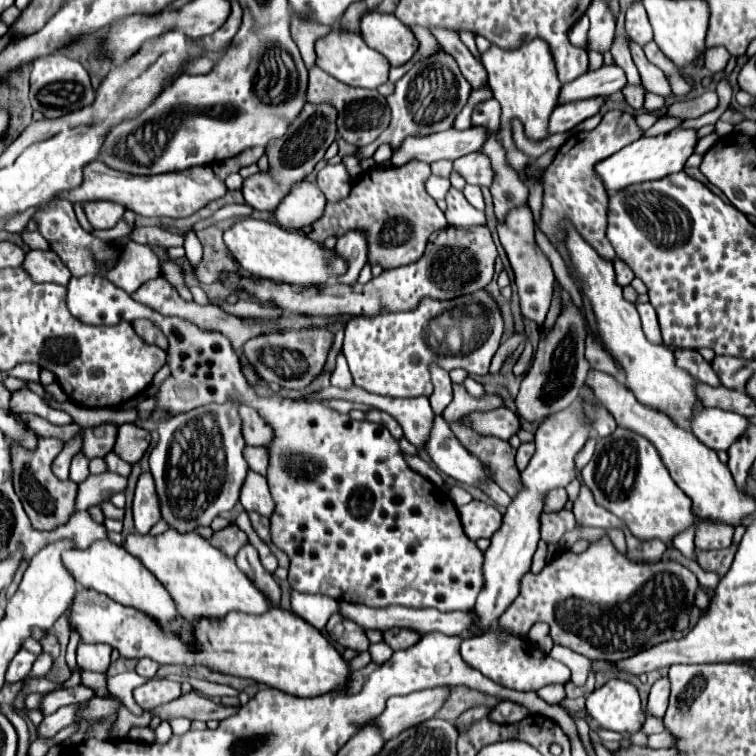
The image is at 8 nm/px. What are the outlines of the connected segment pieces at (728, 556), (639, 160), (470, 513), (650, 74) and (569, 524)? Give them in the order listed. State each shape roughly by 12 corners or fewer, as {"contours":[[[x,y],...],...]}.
{"contours":[[[737,546],[720,551],[696,549],[698,565],[722,577],[730,569]],[[696,129],[642,137],[596,165],[608,193],[682,171]],[[470,501],[458,509],[464,533],[476,541],[492,537],[502,515]],[[630,41],[630,55],[646,91],[672,93],[666,75]],[[568,509],[540,515],[546,543],[558,543],[574,529]]]}

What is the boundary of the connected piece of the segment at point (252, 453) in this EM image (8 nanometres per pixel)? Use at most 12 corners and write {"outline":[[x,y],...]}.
{"outline":[[246,445],[244,455],[252,471],[266,475],[268,453]]}

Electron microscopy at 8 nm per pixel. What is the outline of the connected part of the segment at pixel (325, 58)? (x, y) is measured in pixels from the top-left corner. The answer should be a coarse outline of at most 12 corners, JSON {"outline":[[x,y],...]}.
{"outline":[[334,29],[316,65],[350,87],[378,89],[390,63],[360,35]]}

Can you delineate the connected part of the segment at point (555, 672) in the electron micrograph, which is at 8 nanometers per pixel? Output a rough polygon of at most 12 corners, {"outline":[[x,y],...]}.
{"outline":[[488,631],[462,659],[516,691],[566,683],[570,669],[530,641]]}

